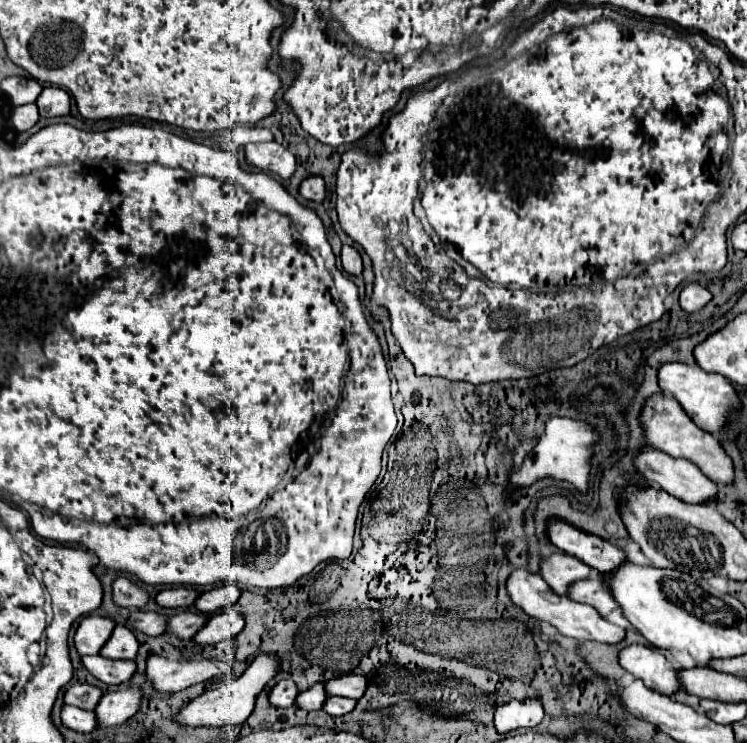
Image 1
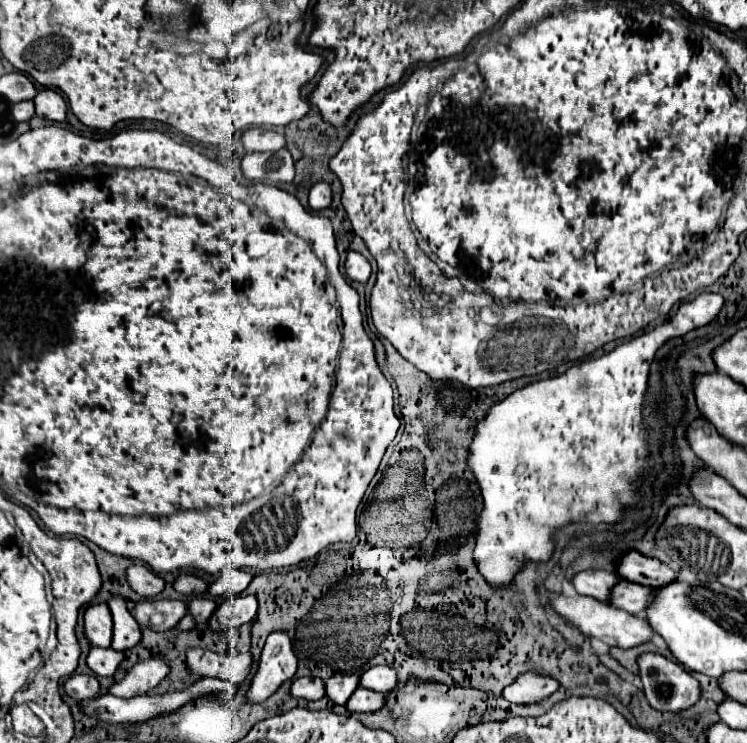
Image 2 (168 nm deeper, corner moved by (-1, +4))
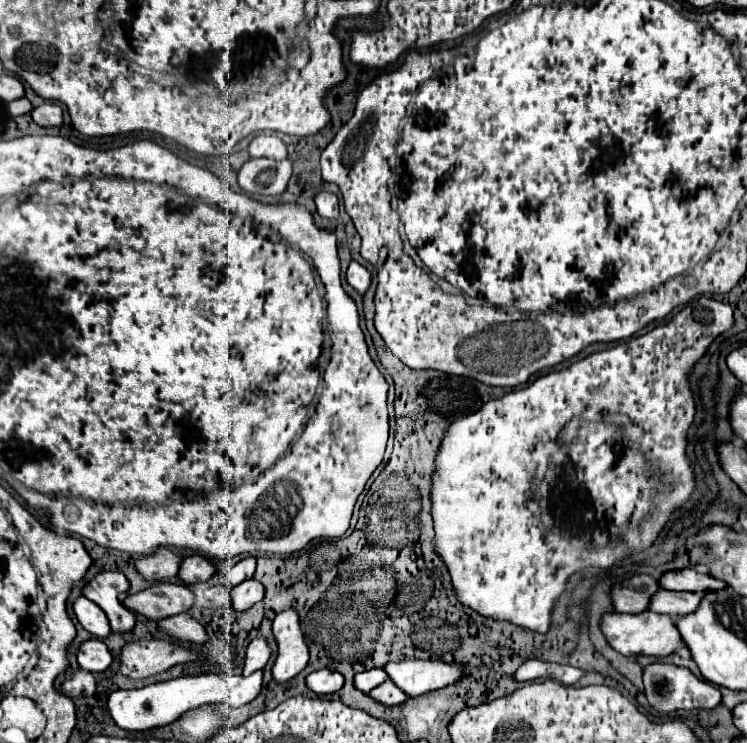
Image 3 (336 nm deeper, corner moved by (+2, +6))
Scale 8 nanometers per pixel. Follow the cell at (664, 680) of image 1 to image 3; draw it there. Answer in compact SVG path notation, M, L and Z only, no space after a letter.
M650 664L644 668L644 686L646 686L646 698L658 712L672 712L678 708L706 708L712 710L722 702L722 694L718 686L714 686L708 680L696 678L688 668L672 666L672 664Z

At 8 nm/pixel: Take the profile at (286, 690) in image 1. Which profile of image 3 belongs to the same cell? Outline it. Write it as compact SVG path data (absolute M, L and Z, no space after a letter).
M318 670L306 678L306 686L316 694L334 694L344 686L344 676L334 670Z

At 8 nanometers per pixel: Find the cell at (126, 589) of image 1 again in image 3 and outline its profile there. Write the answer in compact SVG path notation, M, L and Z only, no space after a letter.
M158 548L154 554L150 556L142 556L140 560L136 560L136 570L146 578L146 580L170 580L178 574L182 556L168 550L168 548Z

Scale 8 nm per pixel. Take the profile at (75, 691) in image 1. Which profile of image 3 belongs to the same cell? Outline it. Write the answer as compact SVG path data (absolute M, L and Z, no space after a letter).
M78 668L70 678L64 680L62 690L68 696L92 696L96 690L96 678L92 672Z

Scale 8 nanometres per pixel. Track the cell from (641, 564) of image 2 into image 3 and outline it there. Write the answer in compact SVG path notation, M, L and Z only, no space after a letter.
M694 568L666 572L660 578L660 586L666 590L686 590L686 592L708 592L708 590L712 592L726 588L722 580L716 580L710 574L700 574Z

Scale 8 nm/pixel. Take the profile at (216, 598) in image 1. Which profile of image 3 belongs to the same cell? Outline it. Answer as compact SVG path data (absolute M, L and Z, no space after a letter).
M248 556L248 558L242 558L238 564L234 564L226 576L228 576L228 584L234 588L238 586L240 582L248 580L254 576L254 570L256 570L256 558L254 556Z

